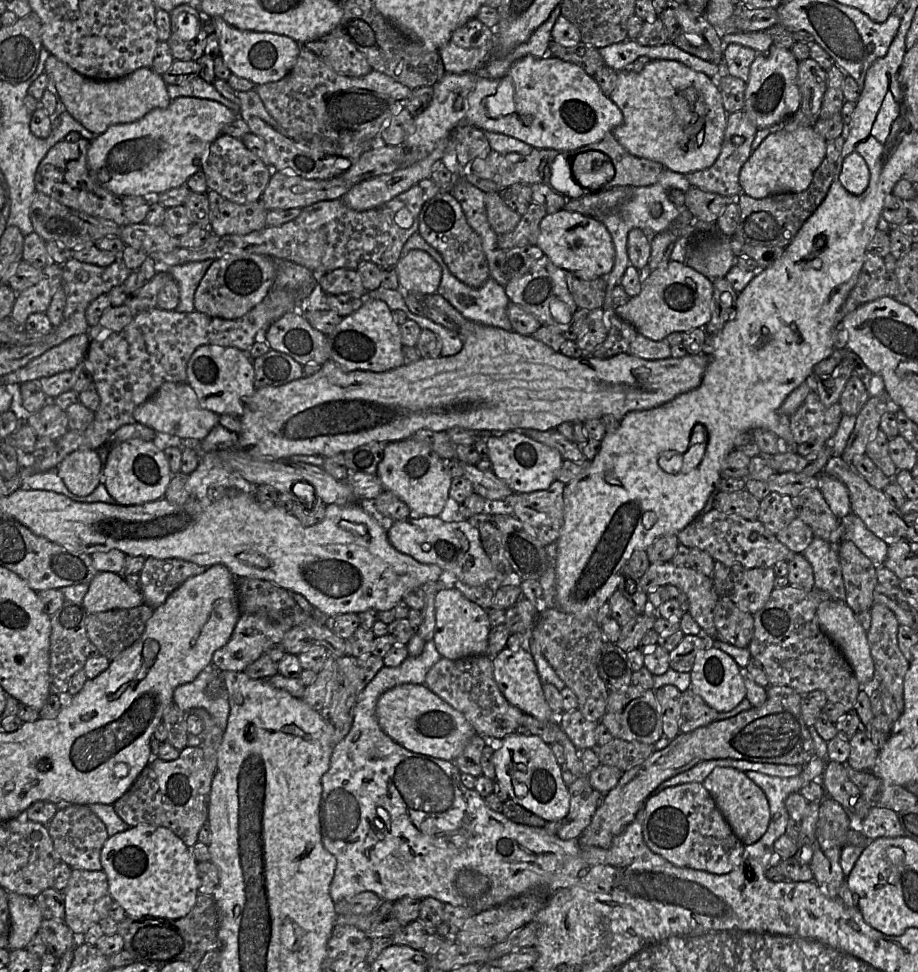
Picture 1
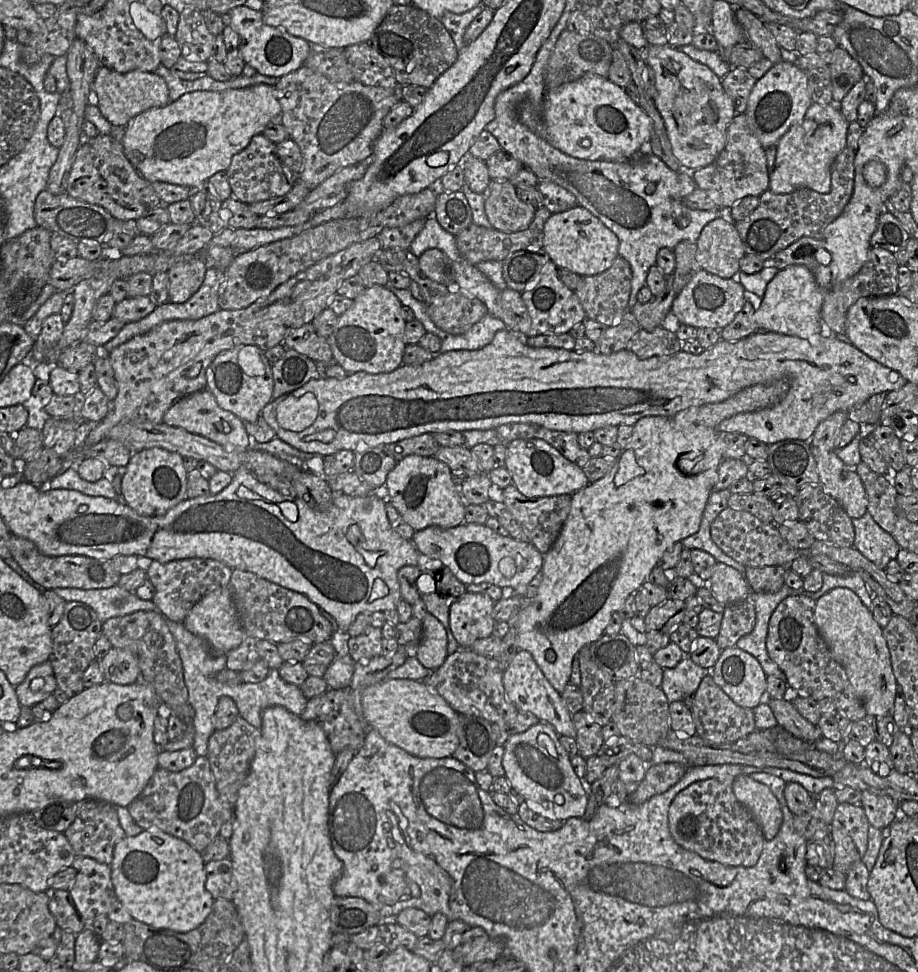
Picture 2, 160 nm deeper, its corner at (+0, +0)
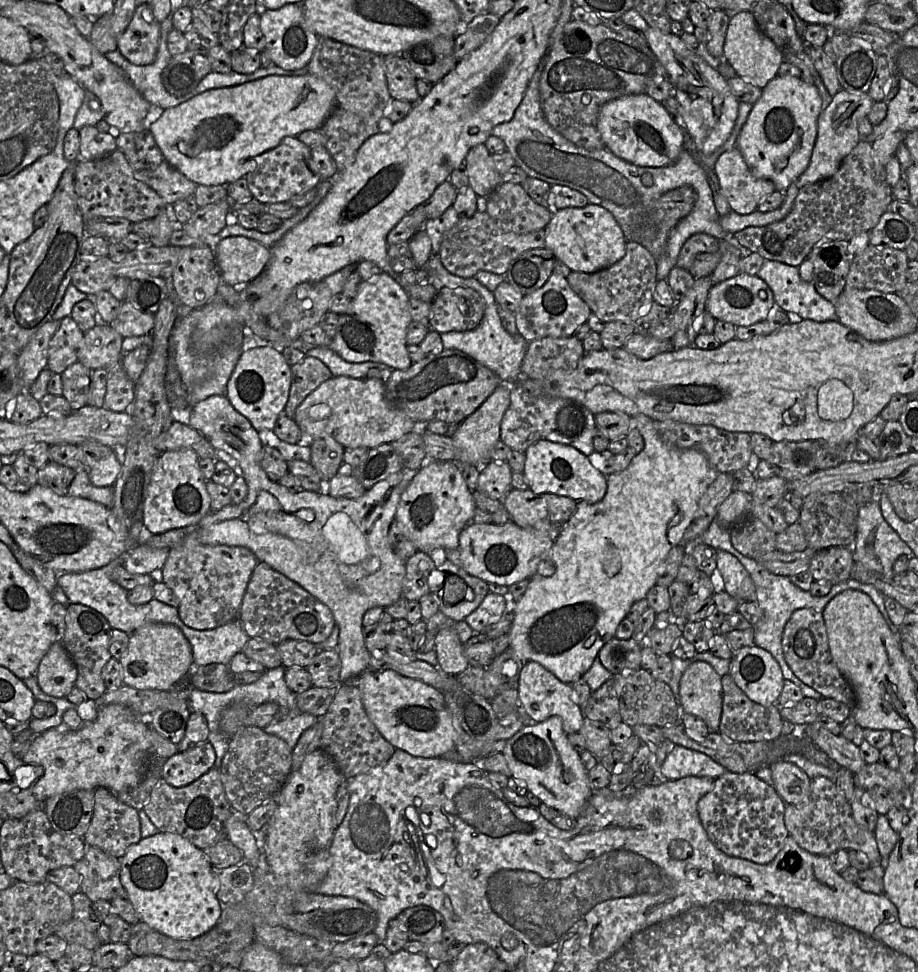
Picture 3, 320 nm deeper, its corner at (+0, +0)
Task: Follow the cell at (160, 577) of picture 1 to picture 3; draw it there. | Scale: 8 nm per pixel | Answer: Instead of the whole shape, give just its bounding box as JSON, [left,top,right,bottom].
[161,530,259,630]

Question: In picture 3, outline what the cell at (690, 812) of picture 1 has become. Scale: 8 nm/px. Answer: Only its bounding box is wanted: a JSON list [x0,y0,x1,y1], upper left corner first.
[698,771,789,864]

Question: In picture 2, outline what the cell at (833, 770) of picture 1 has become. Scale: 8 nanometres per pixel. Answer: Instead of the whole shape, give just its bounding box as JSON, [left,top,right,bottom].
[860,790,900,829]

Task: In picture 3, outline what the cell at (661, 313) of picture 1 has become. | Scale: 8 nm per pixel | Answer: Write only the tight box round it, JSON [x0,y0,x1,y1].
[706,273,776,327]

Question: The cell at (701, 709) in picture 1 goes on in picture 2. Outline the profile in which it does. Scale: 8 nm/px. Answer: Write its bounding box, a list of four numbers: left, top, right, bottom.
[689,675,757,743]

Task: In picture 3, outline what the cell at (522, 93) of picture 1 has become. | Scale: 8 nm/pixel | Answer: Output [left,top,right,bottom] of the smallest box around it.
[597,94,686,167]

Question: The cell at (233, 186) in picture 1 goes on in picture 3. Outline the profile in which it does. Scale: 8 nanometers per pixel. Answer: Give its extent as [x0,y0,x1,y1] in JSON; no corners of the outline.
[245,136,322,204]

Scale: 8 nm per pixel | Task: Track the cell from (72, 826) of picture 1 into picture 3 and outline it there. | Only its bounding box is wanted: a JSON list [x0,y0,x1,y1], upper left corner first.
[83,788,142,859]

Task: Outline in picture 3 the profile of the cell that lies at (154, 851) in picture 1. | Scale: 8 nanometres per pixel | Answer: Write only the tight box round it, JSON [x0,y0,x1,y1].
[120,832,223,940]

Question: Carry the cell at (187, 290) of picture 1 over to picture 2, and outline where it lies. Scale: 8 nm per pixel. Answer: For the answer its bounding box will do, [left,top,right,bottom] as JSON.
[100,266,223,354]

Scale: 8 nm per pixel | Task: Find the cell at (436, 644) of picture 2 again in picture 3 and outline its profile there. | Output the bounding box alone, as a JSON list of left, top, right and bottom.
[434,628,470,675]

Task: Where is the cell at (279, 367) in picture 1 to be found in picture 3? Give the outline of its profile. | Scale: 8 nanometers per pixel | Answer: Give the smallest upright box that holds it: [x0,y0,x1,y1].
[283,356,333,418]

